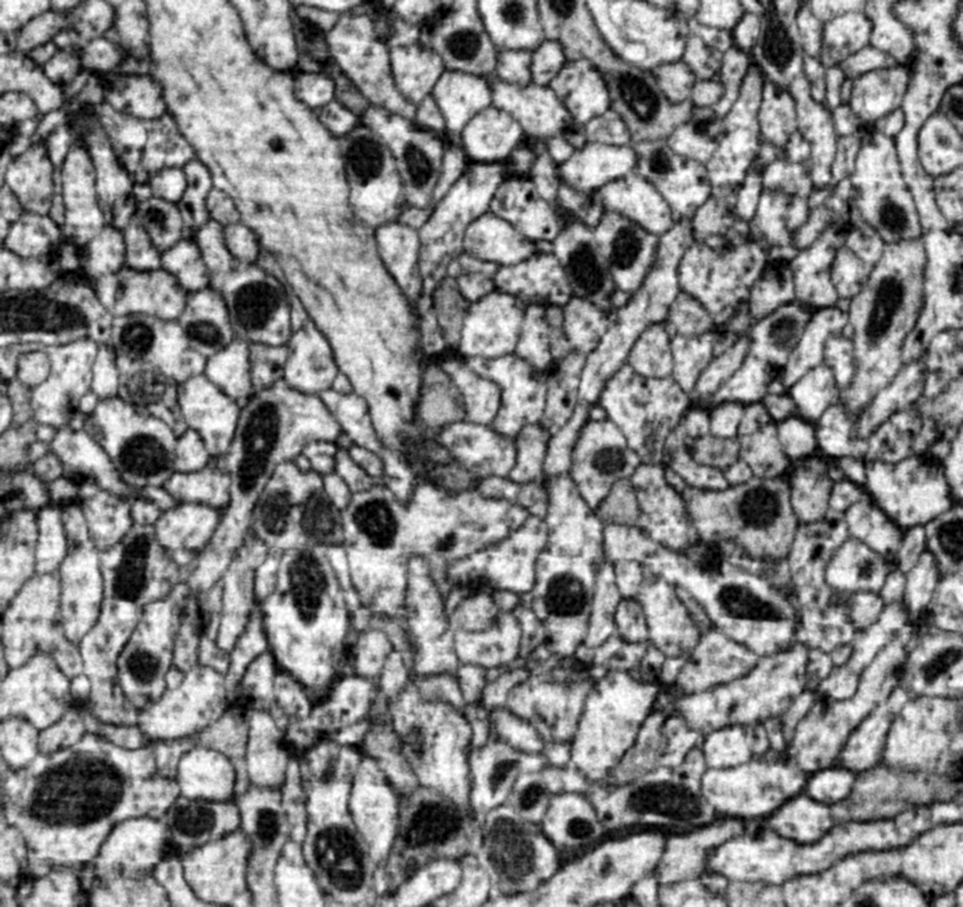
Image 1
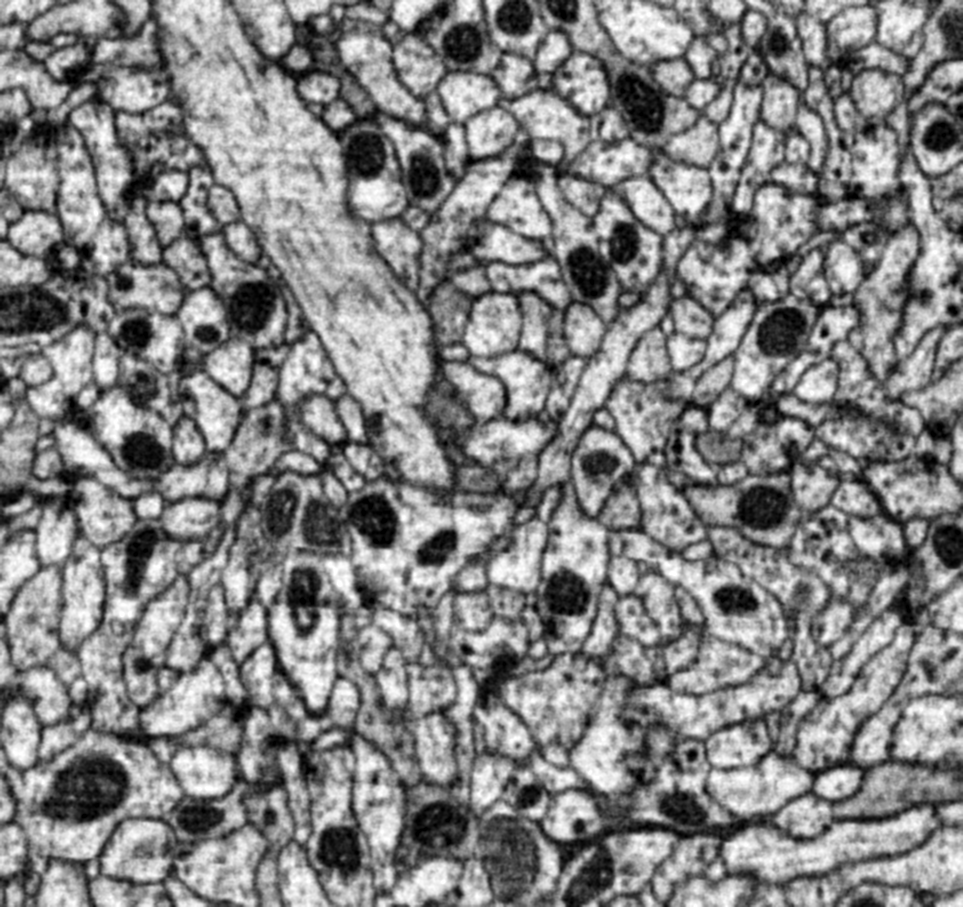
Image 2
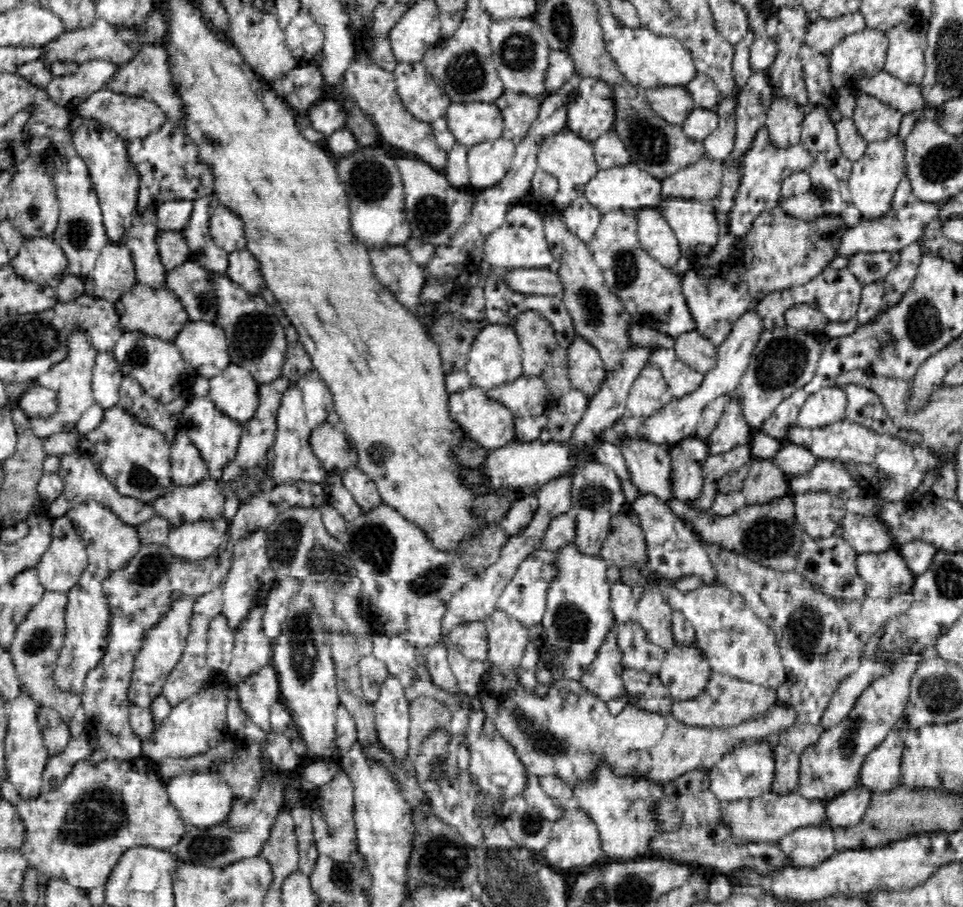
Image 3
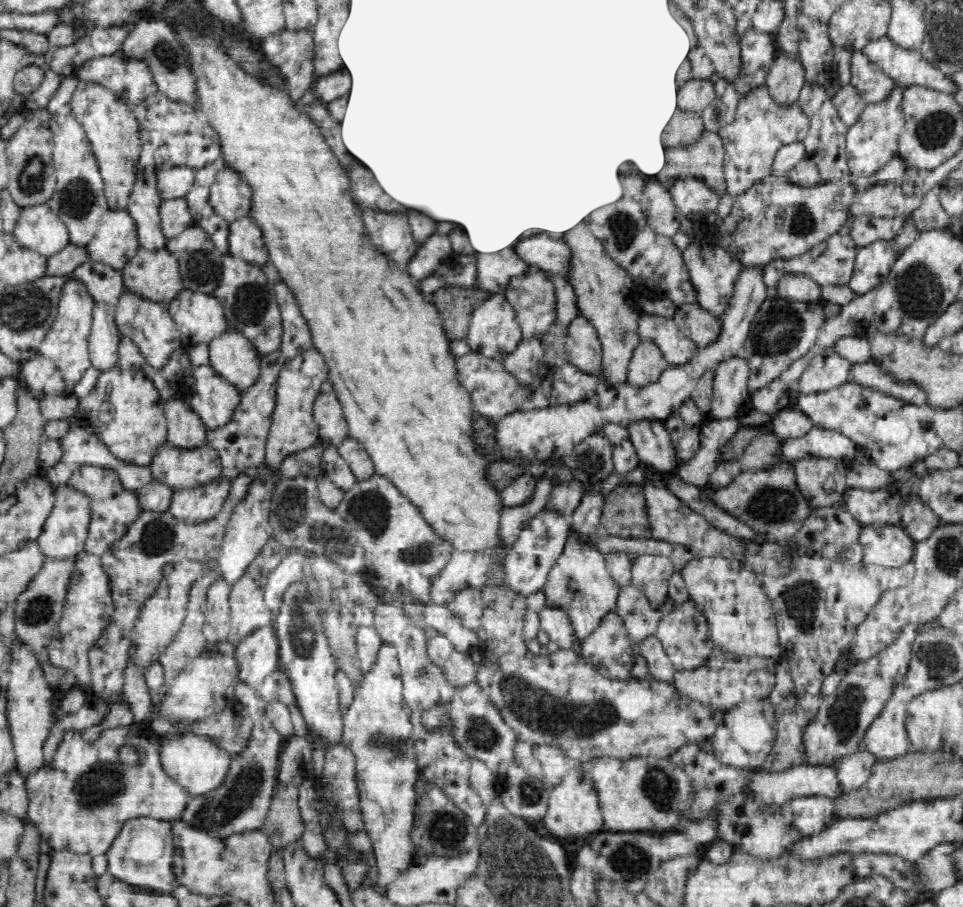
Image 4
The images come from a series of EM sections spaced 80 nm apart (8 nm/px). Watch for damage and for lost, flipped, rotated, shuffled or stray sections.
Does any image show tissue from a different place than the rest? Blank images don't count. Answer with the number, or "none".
none

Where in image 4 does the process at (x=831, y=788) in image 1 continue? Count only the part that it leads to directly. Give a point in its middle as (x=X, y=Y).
(x=852, y=772)

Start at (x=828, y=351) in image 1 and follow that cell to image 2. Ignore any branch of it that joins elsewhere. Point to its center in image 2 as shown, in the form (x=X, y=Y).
(x=869, y=429)

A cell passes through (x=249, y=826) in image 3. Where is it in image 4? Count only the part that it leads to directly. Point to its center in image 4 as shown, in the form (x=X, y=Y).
(x=240, y=805)

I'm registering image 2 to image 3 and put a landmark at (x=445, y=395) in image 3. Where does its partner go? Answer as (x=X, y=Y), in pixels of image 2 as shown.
(x=443, y=365)

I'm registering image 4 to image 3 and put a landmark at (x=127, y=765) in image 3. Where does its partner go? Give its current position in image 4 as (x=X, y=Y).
(x=126, y=735)

